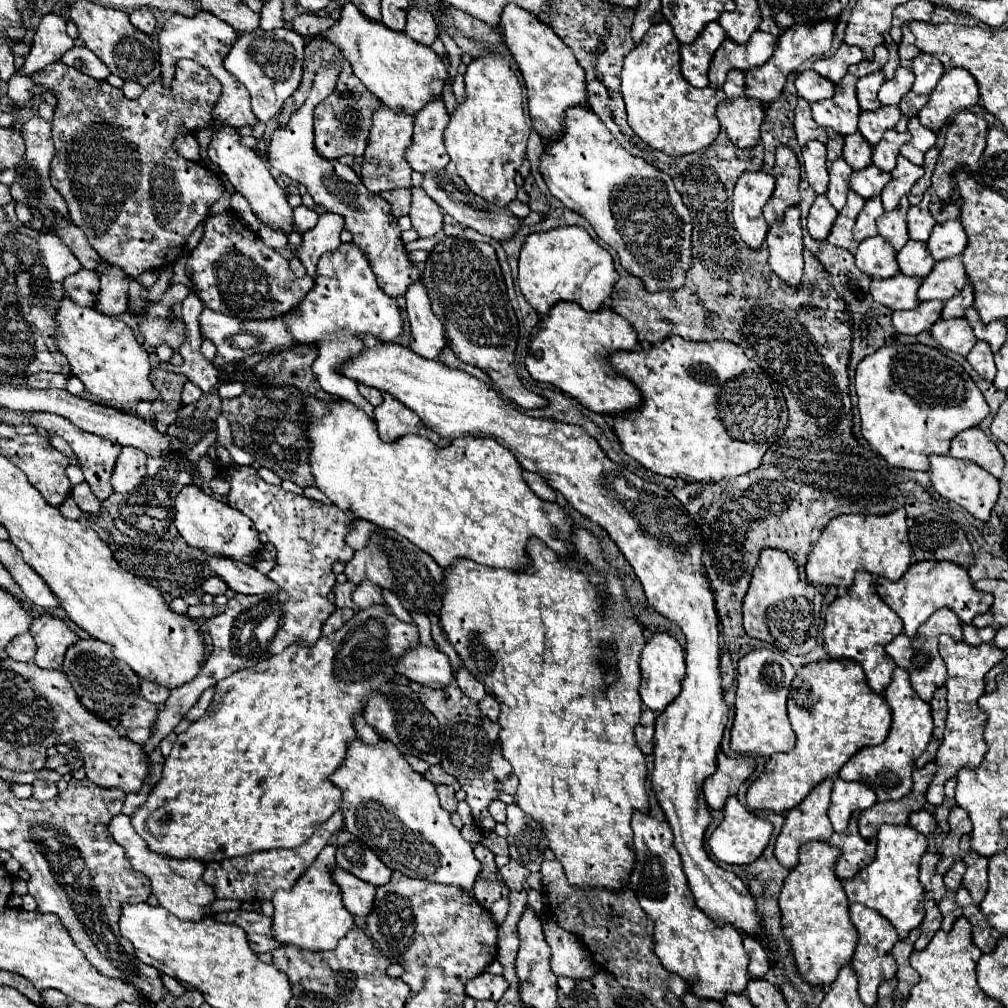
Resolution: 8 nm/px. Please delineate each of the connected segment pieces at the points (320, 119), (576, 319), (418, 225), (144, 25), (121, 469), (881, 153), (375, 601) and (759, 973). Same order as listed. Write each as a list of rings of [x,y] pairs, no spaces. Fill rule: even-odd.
[[[331,93],[325,101],[321,101],[315,107],[315,125],[313,127],[315,127],[317,155],[321,155],[323,159],[339,159],[341,155],[361,157],[367,147],[369,131],[373,125],[371,125],[371,119],[363,119],[363,115],[355,107],[349,107],[349,103],[339,93]]]
[[[561,301],[533,329],[525,365],[535,381],[555,385],[583,407],[601,415],[619,415],[639,409],[641,393],[627,377],[611,369],[609,355],[615,351],[633,351],[637,345],[633,327],[613,309],[601,307],[599,311],[589,313],[577,307],[577,303]]]
[[[421,187],[411,189],[411,223],[413,229],[419,233],[419,237],[433,237],[443,227],[443,211],[421,191]]]
[[[135,9],[135,11],[131,11],[129,19],[139,31],[143,31],[147,35],[151,35],[155,25],[157,25],[157,21],[155,21],[155,17],[153,17],[153,13],[149,9]]]
[[[123,447],[117,457],[115,471],[111,478],[114,492],[131,493],[145,475],[145,463],[147,463],[147,457],[141,451]]]
[[[895,129],[885,131],[883,139],[873,147],[873,165],[877,165],[883,171],[893,171],[897,155],[899,155],[899,149],[909,139],[911,139],[911,135],[907,131],[905,133],[899,133]]]
[[[369,581],[363,583],[363,585],[359,585],[353,591],[353,601],[361,609],[367,609],[367,607],[373,607],[373,605],[383,605],[385,609],[389,609],[387,603],[383,603],[383,599],[381,599],[381,589],[375,583],[369,583]]]
[[[749,935],[743,937],[743,945],[745,945],[745,951],[751,957],[751,961],[749,961],[749,975],[751,975],[751,979],[763,979],[765,973],[769,971],[767,951],[763,949],[763,945],[757,939],[753,939]]]

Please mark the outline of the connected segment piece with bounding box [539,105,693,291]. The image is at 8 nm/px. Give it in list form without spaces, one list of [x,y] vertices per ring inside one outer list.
[[[587,105],[569,107],[565,111],[565,129],[561,137],[547,139],[541,155],[539,173],[543,175],[549,191],[567,209],[585,217],[601,241],[613,247],[621,259],[621,265],[635,277],[639,277],[649,291],[673,291],[685,283],[685,271],[691,265],[691,217],[677,193],[673,179],[653,167],[651,163],[633,157],[619,141],[609,133],[605,123]]]

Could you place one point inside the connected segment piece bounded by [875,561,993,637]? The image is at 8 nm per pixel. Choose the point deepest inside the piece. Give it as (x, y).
(925, 587)

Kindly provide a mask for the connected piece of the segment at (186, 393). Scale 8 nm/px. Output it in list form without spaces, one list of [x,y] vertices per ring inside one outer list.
[[[185,383],[185,387],[183,387],[183,405],[189,405],[189,403],[195,403],[199,397],[203,395],[203,391],[197,387],[197,385],[193,385],[193,383]]]

